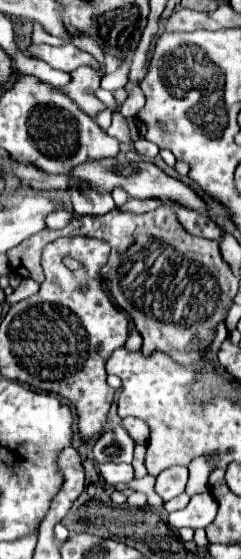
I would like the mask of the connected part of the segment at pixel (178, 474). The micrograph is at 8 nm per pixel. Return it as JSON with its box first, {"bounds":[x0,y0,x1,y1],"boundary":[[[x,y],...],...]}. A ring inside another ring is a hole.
{"bounds":[155,467,188,501],"boundary":[[[170,467],[156,477],[155,491],[164,501],[170,501],[170,499],[178,497],[180,493],[184,493],[186,479],[188,479],[188,469],[186,467]]]}

